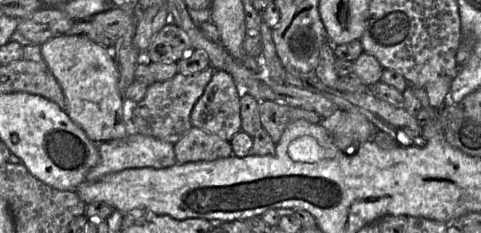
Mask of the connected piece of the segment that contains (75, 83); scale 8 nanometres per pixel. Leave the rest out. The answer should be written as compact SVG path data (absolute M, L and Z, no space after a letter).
M62 34L51 38L40 45L42 58L60 84L66 99L65 112L78 125L87 137L96 143L122 139L133 133L132 109L135 104L125 100L118 88L118 71L113 59L113 53L99 44L93 43L85 37Z

